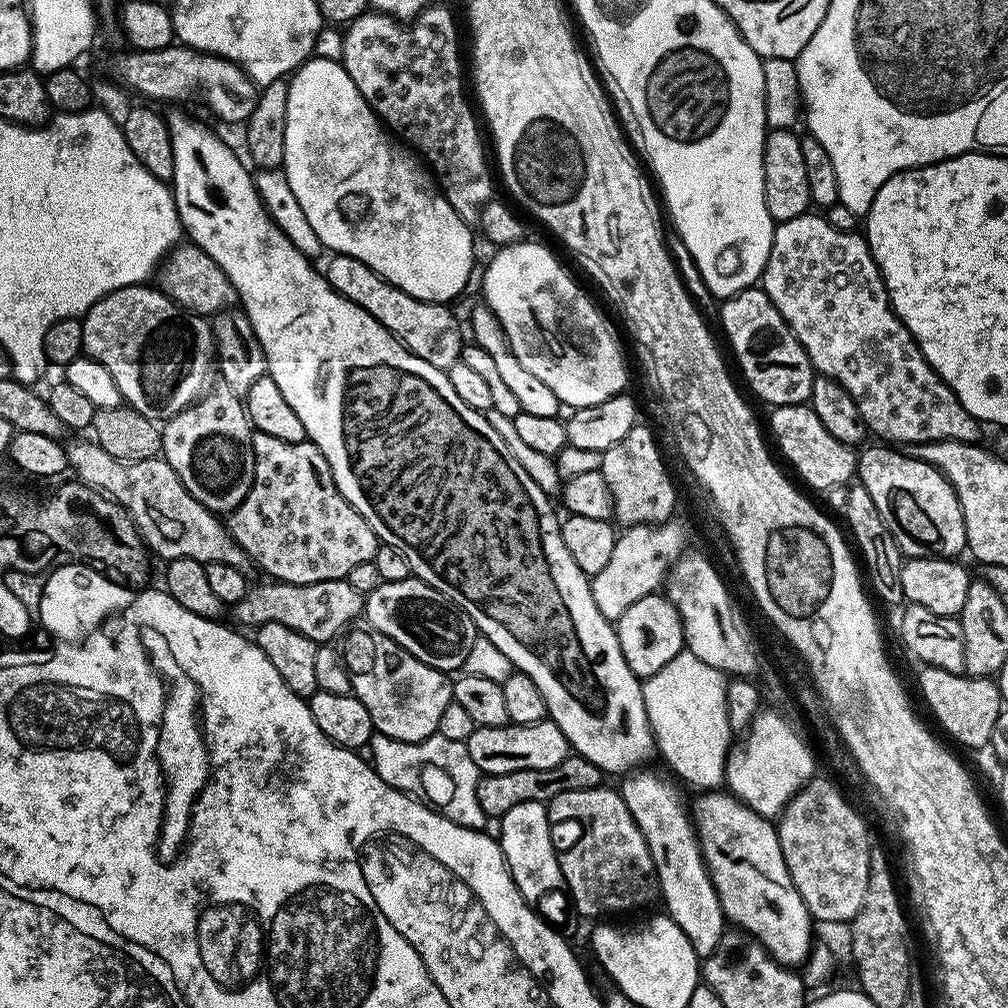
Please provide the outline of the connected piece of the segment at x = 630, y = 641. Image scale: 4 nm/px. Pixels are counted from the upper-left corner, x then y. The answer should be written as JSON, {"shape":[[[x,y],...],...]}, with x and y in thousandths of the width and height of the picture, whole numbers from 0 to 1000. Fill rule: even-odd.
{"shape":[[[659,589],[633,593],[633,597],[629,597],[629,601],[625,601],[625,605],[621,605],[621,609],[610,616],[609,622],[613,641],[617,641],[617,653],[621,653],[621,661],[625,661],[625,665],[629,665],[629,669],[636,673],[653,669],[653,665],[657,665],[665,653],[681,643],[677,613]]]}

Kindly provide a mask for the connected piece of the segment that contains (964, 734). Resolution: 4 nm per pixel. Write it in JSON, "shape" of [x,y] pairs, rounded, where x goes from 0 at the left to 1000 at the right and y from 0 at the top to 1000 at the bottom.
{"shape":[[[914,662],[913,687],[921,697],[929,714],[949,734],[960,742],[980,740],[986,718],[994,705],[992,682],[987,674],[978,671],[962,671],[950,667],[939,667],[934,663]]]}

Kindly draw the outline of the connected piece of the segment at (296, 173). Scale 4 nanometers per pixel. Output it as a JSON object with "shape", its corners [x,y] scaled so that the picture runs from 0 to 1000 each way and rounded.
{"shape":[[[313,59],[303,60],[293,71],[289,72],[286,79],[288,97],[284,100],[284,153],[280,170],[286,179],[288,188],[292,188],[292,196],[296,196],[296,204],[300,204],[300,212],[304,212],[312,232],[315,232],[315,236],[321,241],[326,251],[355,256],[363,264],[367,264],[367,268],[371,268],[380,278],[395,284],[395,288],[416,298],[425,298],[428,302],[448,300],[448,297],[463,284],[464,277],[468,274],[468,230],[464,227],[467,225],[452,211],[450,204],[446,204],[446,200],[437,189],[430,172],[418,162],[414,152],[400,142],[389,143],[390,136],[386,128],[379,125],[373,110],[366,105],[363,97],[359,97],[355,85],[351,85],[351,77],[343,73],[340,63],[336,59]]]}

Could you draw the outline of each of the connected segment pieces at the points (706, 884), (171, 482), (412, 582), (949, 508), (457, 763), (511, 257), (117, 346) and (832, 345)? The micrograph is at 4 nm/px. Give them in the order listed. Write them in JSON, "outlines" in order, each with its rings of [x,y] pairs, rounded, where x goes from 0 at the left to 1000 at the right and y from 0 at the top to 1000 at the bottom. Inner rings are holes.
{"outlines":[[[[643,764],[622,767],[616,773],[619,775],[613,778],[613,785],[633,823],[637,823],[637,831],[641,831],[645,851],[649,851],[651,870],[655,876],[654,888],[657,893],[659,889],[662,908],[675,920],[677,927],[685,931],[685,938],[688,938],[690,947],[697,950],[704,947],[718,930],[718,904],[694,846],[694,830],[690,828],[684,799],[681,794],[679,798],[678,788],[671,783],[672,775],[662,774],[651,766],[639,765]]],[[[90,436],[75,437],[66,441],[67,462],[77,471],[78,479],[86,480],[88,485],[102,486],[116,500],[127,507],[127,512],[135,520],[135,525],[143,533],[143,539],[152,549],[160,552],[160,557],[166,558],[173,554],[192,554],[198,560],[204,561],[208,558],[224,558],[224,562],[232,562],[243,569],[251,566],[252,561],[246,551],[236,542],[236,538],[226,528],[220,519],[219,513],[209,508],[204,502],[200,502],[181,482],[177,470],[161,454],[154,456],[113,456],[101,442],[97,442]]],[[[412,573],[378,577],[364,588],[360,610],[365,611],[364,618],[368,622],[395,637],[395,641],[411,649],[415,657],[423,657],[423,661],[441,669],[452,669],[459,664],[462,651],[469,644],[474,630],[471,617],[454,600]]],[[[873,442],[877,444],[858,443],[851,452],[851,478],[859,482],[863,494],[867,494],[867,502],[871,502],[871,510],[875,510],[875,518],[879,518],[879,526],[887,534],[887,538],[893,543],[898,553],[931,552],[934,554],[948,554],[957,547],[960,535],[958,534],[958,522],[954,502],[948,493],[948,487],[942,482],[942,478],[927,461],[920,460],[917,456],[909,456],[903,450],[895,449],[885,442]]],[[[373,728],[368,738],[371,742],[368,759],[379,776],[396,786],[404,786],[454,819],[479,822],[481,809],[478,800],[474,800],[474,776],[478,767],[470,760],[470,752],[466,752],[463,737],[446,736],[446,732],[434,728],[414,738],[404,738]]],[[[515,240],[493,245],[480,270],[479,301],[494,315],[508,349],[554,391],[564,406],[589,403],[620,388],[623,365],[615,341],[607,334],[599,313],[567,279],[540,242]]],[[[146,281],[130,282],[105,292],[100,298],[93,300],[93,304],[89,304],[89,308],[84,310],[81,314],[83,318],[81,323],[82,352],[88,353],[90,357],[96,357],[98,361],[105,363],[105,367],[109,367],[109,375],[113,375],[113,383],[117,383],[120,398],[126,404],[137,407],[137,411],[145,411],[145,415],[150,417],[166,419],[181,407],[185,407],[188,403],[194,400],[207,384],[208,378],[206,376],[212,373],[212,366],[214,365],[214,340],[210,334],[210,322],[203,314],[195,313],[192,310],[187,310],[180,302],[174,302],[169,295],[159,289],[158,285],[147,285]]],[[[799,212],[792,216],[776,218],[769,223],[762,243],[762,259],[756,267],[756,285],[758,291],[764,296],[764,300],[768,300],[772,312],[776,312],[776,315],[784,323],[784,327],[792,335],[794,342],[800,347],[807,366],[813,372],[822,373],[823,376],[830,377],[841,388],[843,395],[847,395],[853,408],[853,414],[857,416],[858,426],[864,432],[866,429],[867,432],[874,433],[877,436],[874,438],[880,438],[882,441],[897,442],[893,440],[898,440],[898,442],[904,442],[922,440],[932,437],[953,437],[959,440],[971,438],[973,436],[971,434],[972,425],[974,426],[973,418],[963,413],[954,403],[954,399],[950,399],[950,395],[944,389],[944,384],[919,359],[919,355],[913,350],[913,344],[909,342],[908,335],[899,327],[897,320],[889,314],[889,309],[885,306],[873,266],[869,263],[869,257],[865,254],[864,248],[861,247],[860,237],[849,230],[827,228],[827,224],[823,224],[823,220],[816,213],[806,213]]]]}

